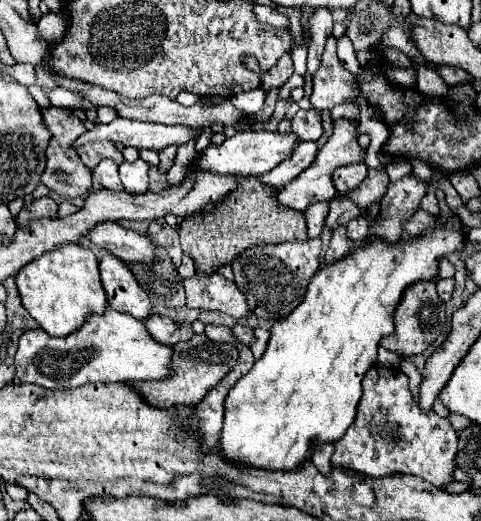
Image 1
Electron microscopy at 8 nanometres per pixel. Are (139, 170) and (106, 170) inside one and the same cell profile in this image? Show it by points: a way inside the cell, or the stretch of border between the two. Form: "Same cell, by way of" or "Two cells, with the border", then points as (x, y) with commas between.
Two cells, with the border (119, 166), (119, 177), (122, 181), (123, 189)

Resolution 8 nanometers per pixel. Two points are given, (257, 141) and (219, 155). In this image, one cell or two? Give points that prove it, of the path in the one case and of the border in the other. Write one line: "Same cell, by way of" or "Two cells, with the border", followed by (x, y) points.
Same cell, by way of (239, 150)

